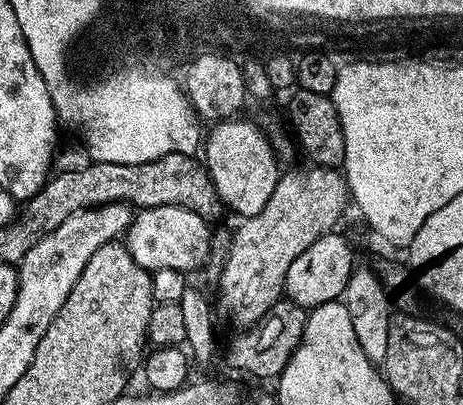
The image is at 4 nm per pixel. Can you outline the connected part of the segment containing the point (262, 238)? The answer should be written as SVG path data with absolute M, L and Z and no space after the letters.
M308 170L305 174L281 173L276 180L276 187L266 202L266 208L252 218L245 218L239 224L232 243L228 246L228 259L224 262L224 271L220 274L220 298L232 310L253 310L263 315L271 311L284 294L286 272L292 261L300 255L314 240L333 229L332 226L340 218L344 210L344 201L350 198L350 190L346 178L336 170Z

